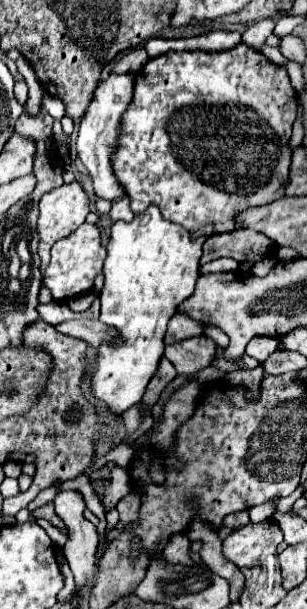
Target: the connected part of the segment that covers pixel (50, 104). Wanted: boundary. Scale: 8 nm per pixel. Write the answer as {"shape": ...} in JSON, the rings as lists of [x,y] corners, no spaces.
{"shape":[[[46,91],[42,95],[41,104],[47,113],[54,119],[62,119],[65,115],[65,106],[57,97],[51,97]]]}

